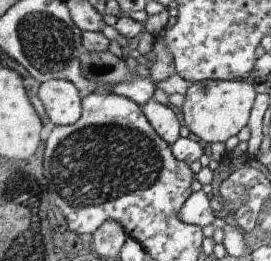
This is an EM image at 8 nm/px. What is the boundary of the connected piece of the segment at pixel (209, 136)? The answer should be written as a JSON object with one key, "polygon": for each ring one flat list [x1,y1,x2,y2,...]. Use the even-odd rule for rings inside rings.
{"polygon":[[205,80,189,86,182,105,185,125,193,135,207,143,225,142,237,135,249,121,249,113,255,99,255,89,245,81]]}

